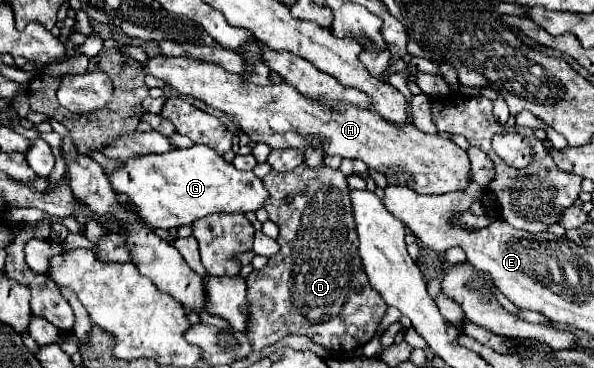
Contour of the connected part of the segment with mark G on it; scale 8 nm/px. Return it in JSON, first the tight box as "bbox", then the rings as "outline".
{"bbox":[105,145,267,229],"outline":[[[207,145],[131,157],[121,161],[113,171],[105,171],[105,175],[109,177],[113,191],[127,197],[133,211],[153,229],[191,225],[195,219],[211,213],[257,211],[267,201],[267,189],[253,171],[237,171]]]}

